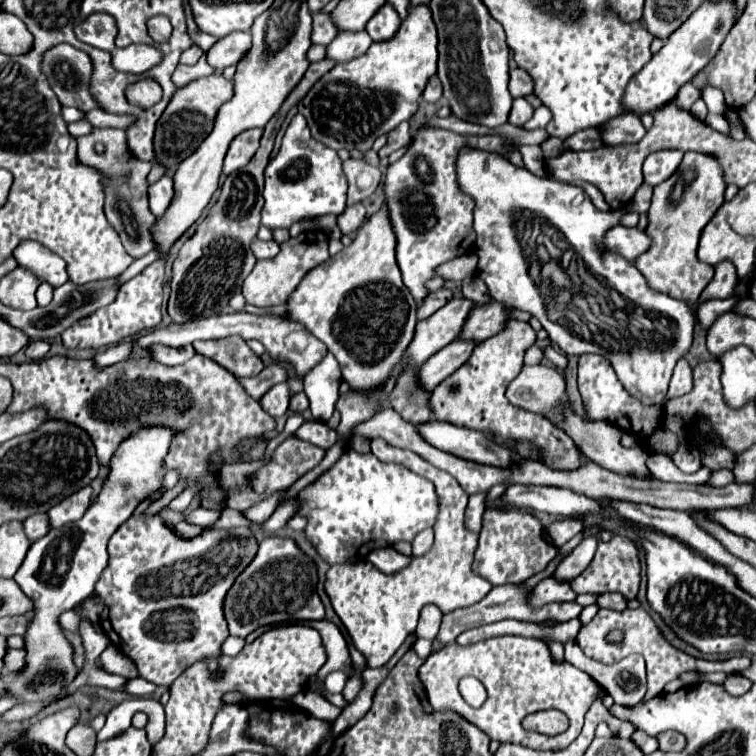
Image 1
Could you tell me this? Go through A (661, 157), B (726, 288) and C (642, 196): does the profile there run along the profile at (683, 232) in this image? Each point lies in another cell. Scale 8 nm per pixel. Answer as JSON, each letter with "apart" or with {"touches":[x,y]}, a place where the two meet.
{"A":{"touches":[672,173]},"B":{"touches":[707,284]},"C":{"touches":[651,199]}}

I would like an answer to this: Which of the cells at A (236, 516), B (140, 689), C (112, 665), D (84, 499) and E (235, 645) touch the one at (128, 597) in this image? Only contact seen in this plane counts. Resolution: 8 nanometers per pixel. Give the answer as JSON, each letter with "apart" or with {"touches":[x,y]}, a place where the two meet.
{"A":{"touches":[230,528]},"B":{"touches":[148,680]},"C":{"touches":[127,656]},"D":"apart","E":{"touches":[221,644]}}

